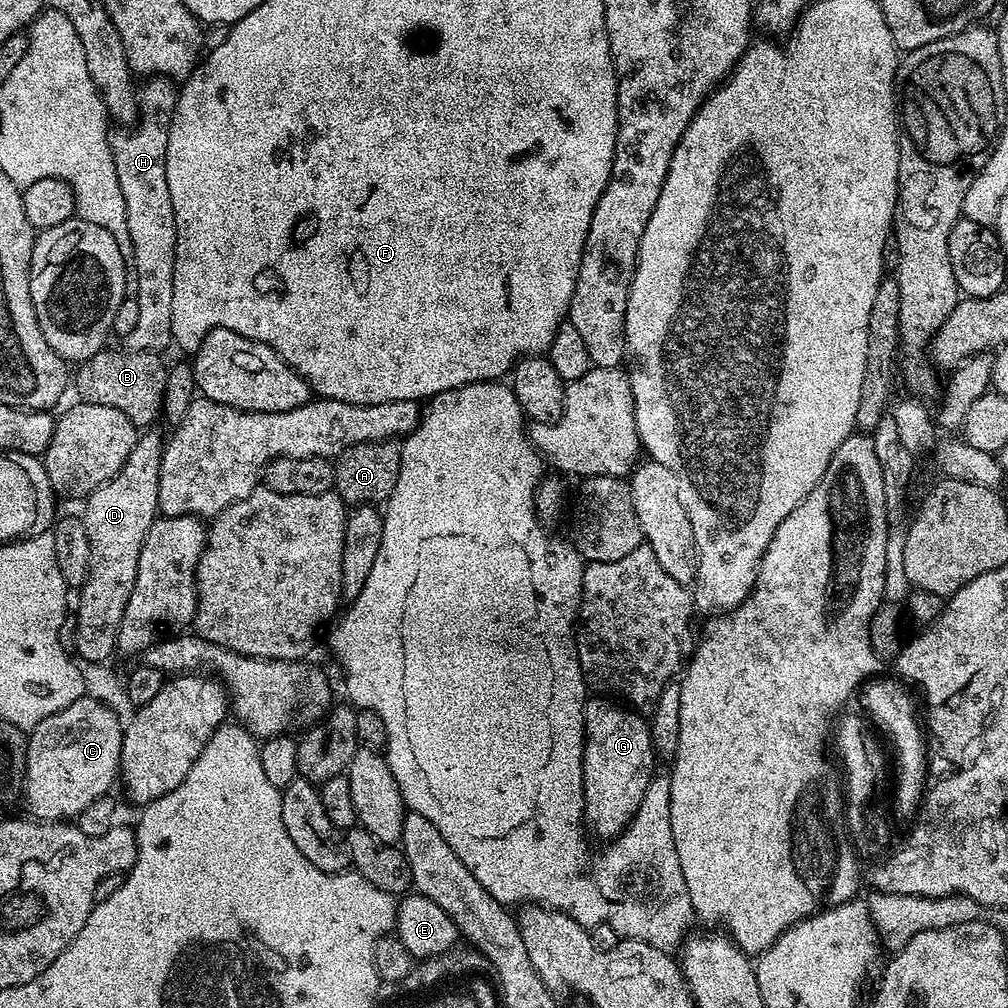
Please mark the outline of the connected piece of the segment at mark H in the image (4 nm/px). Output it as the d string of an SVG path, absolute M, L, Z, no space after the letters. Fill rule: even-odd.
M167 76L145 79L138 88L139 116L135 125L127 130L116 130L120 132L113 131L110 136L114 170L118 170L118 186L122 190L122 198L126 198L126 220L130 229L131 245L134 246L132 270L134 271L134 298L138 302L138 326L134 326L134 330L130 330L126 338L126 348L129 352L163 353L164 347L172 344L170 317L172 316L172 303L174 303L176 223L174 222L174 206L170 202L170 186L166 186L166 146L177 91L177 85Z

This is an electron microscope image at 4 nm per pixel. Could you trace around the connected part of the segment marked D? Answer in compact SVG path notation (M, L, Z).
M145 431L137 439L134 450L130 450L130 458L126 458L119 474L110 478L110 482L98 486L98 490L91 492L82 504L86 538L90 538L90 570L86 582L78 590L80 605L76 608L74 652L76 648L75 655L90 662L111 661L111 656L116 652L118 626L122 626L122 614L126 614L126 602L130 602L130 590L134 590L134 578L138 578L138 554L142 554L142 542L158 518L158 478L165 441L152 431Z

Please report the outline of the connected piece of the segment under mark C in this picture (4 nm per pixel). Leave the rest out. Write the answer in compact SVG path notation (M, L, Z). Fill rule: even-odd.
M89 698L76 700L66 710L50 714L38 726L31 729L28 736L28 758L24 769L22 801L28 807L27 815L37 820L49 822L71 821L90 802L109 795L108 787L118 780L120 747L124 741L124 726L102 701Z

